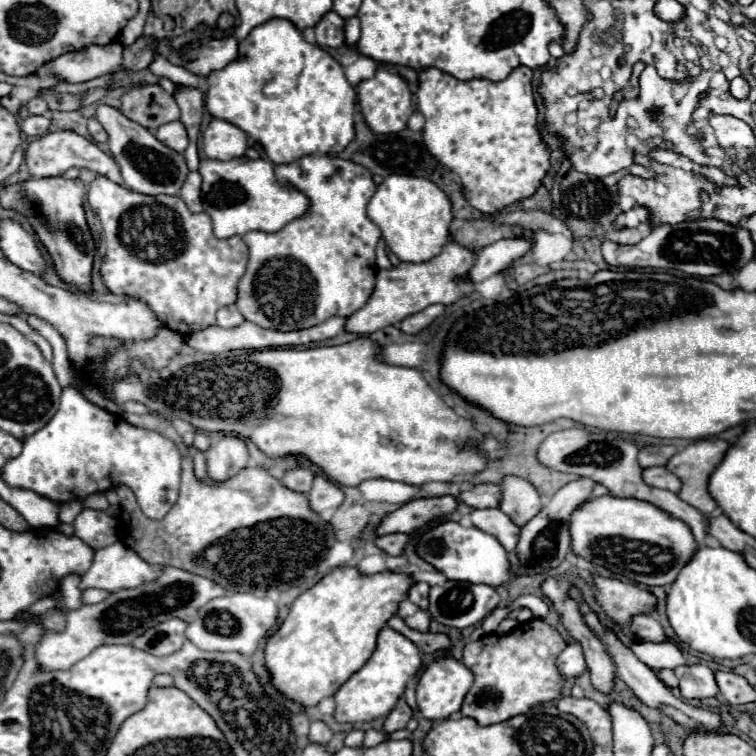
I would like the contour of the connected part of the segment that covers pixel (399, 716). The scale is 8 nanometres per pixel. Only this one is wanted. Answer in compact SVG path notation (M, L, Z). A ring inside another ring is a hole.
M400 699L398 705L390 711L390 715L384 721L384 733L390 735L398 729L406 729L406 723L408 723L410 717L412 717L412 709L408 707L408 703L404 699Z

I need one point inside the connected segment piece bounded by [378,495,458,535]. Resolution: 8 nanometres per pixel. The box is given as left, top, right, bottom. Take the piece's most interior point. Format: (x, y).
(416, 514)

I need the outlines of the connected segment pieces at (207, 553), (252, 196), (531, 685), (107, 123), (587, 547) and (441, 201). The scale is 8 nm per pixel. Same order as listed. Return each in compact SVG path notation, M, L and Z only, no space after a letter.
M124 413L122 415L128 423L142 427L142 429L152 429L158 433L174 433L170 439L178 445L182 451L182 485L180 485L180 497L176 505L170 509L168 517L162 521L152 521L142 515L134 493L126 485L118 485L116 493L120 497L122 507L130 507L130 525L128 525L128 535L126 543L132 547L142 559L148 563L156 565L170 565L178 567L202 577L212 579L214 583L222 585L228 591L266 591L268 587L294 587L294 585L314 585L322 577L318 577L318 563L324 559L320 555L326 553L326 549L334 543L334 527L326 521L320 519L318 513L310 509L308 497L304 493L290 491L284 487L276 477L272 477L264 467L244 467L240 473L230 477L228 481L216 483L216 481L202 481L194 475L194 463L192 457L188 455L188 447L182 443L182 437L176 433L176 429L170 425L168 419L156 415L156 413L146 413L146 415L134 415L134 413Z
M234 159L234 161L200 161L198 173L202 175L202 207L210 215L214 235L228 239L246 235L248 231L280 231L288 221L300 217L308 209L308 199L296 189L284 189L272 177L272 163L266 159Z
M542 619L520 623L512 633L490 633L464 647L464 665L474 673L474 685L468 691L462 715L476 719L480 725L502 723L510 717L526 713L536 703L560 697L564 679L556 669L556 657L566 647L560 633Z
M100 105L96 111L96 119L102 123L106 133L110 135L108 145L110 145L110 151L112 151L118 167L120 167L124 185L128 189L142 193L142 195L152 195L152 197L162 195L162 193L166 193L166 195L178 195L180 193L180 187L188 175L186 161L180 153L168 149L148 129L134 123L132 119L128 119L126 115L122 115L114 107Z
M612 495L592 499L588 505L580 507L572 515L570 535L572 551L576 555L612 573L622 573L634 583L650 587L666 587L674 583L682 567L698 549L698 543L684 521L672 517L648 501L620 499Z
M388 175L368 203L368 217L380 227L386 245L400 261L428 261L450 241L448 227L452 223L452 203L438 185L424 177Z

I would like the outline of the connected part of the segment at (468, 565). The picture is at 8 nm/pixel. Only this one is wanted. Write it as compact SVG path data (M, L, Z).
M444 521L430 527L426 533L420 533L420 551L418 555L440 569L448 579L466 581L466 583L484 583L490 587L500 587L514 579L510 559L506 549L496 541L496 537L476 529L462 527L454 521Z

